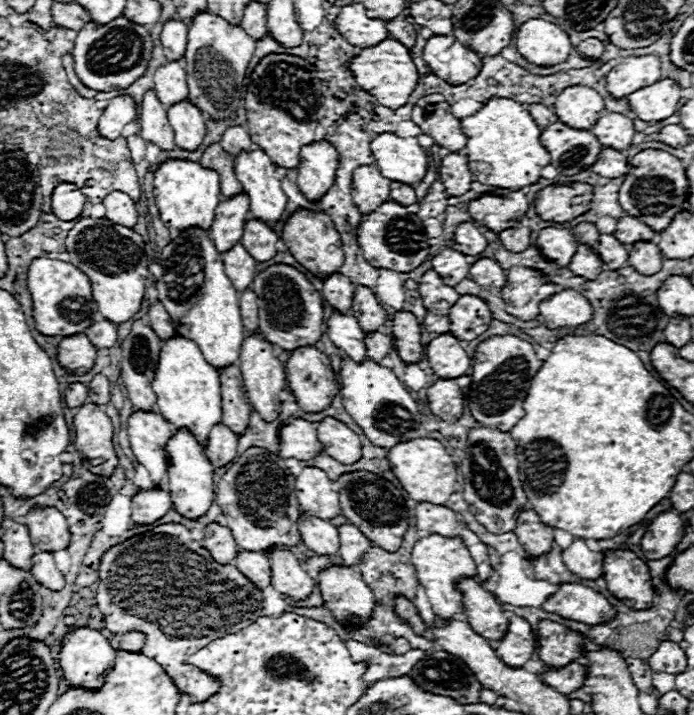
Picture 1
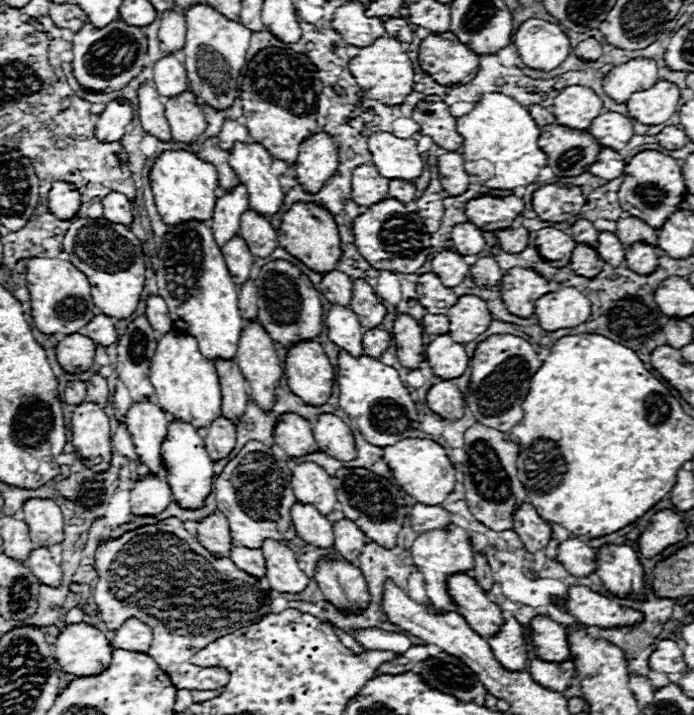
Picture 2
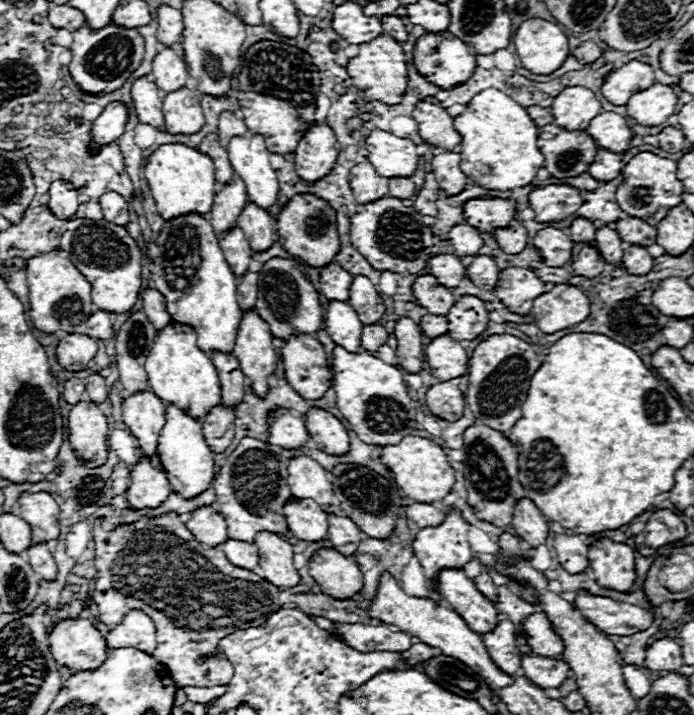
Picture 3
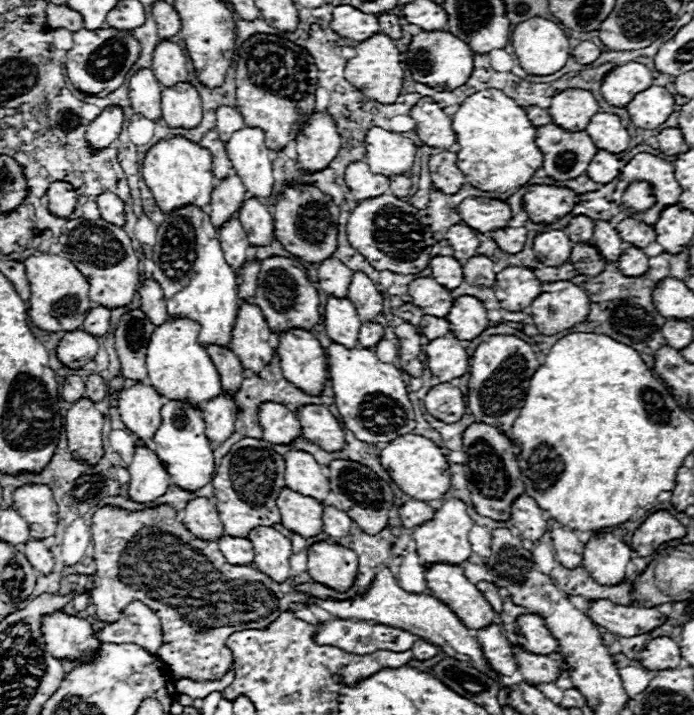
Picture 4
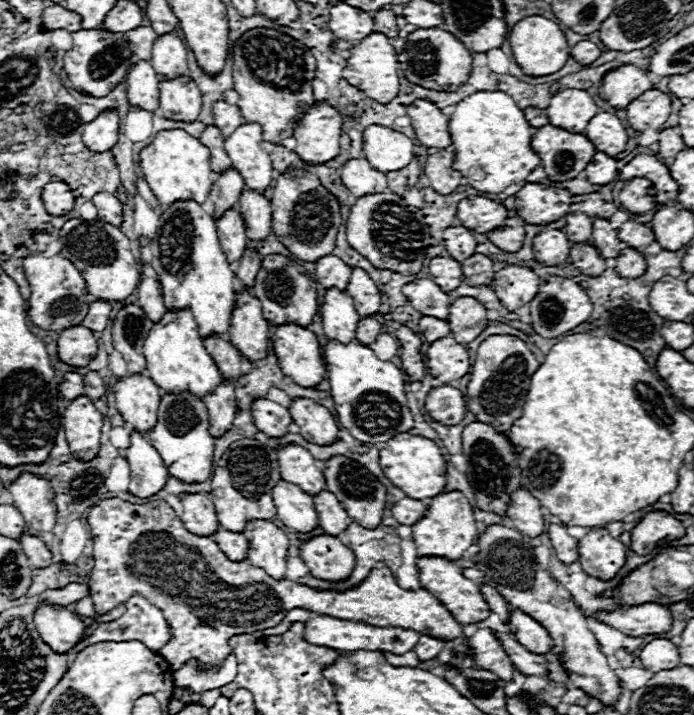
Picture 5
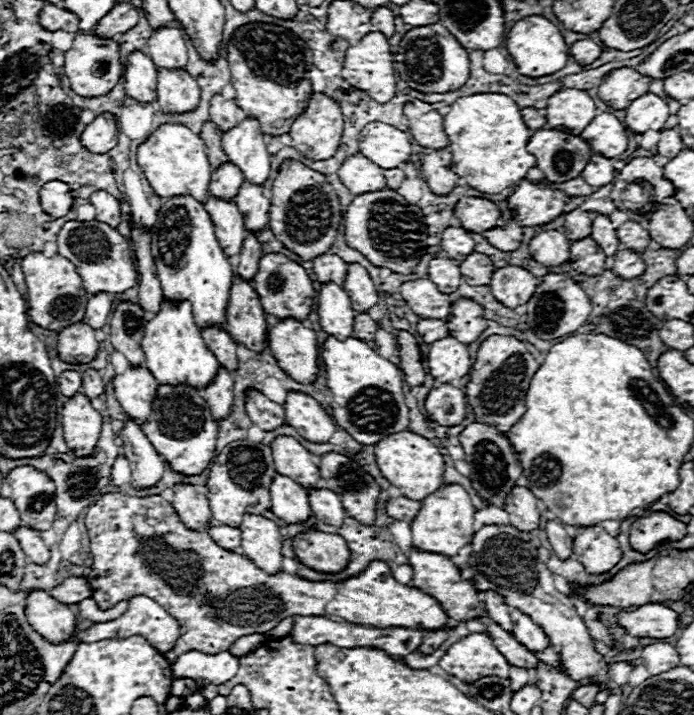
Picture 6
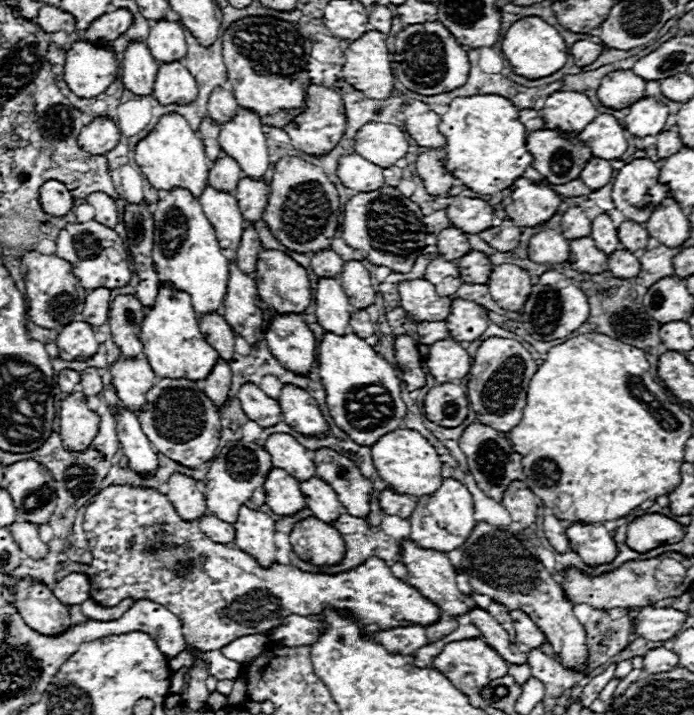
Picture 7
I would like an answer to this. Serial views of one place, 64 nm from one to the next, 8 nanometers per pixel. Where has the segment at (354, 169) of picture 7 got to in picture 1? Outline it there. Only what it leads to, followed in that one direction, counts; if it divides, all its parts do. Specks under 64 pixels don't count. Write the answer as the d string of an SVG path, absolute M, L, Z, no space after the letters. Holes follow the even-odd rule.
M358 166L352 178L352 198L362 214L370 214L376 206L388 202L390 198L390 180L372 166Z

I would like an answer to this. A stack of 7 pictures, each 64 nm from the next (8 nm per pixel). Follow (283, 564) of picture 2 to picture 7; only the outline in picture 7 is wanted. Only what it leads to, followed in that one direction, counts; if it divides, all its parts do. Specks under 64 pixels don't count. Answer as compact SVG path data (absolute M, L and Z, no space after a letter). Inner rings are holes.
M246 506L240 508L238 522L234 524L236 528L236 548L244 550L246 554L252 554L264 568L272 566L276 560L276 544L274 544L274 520L260 512L260 510L250 510Z

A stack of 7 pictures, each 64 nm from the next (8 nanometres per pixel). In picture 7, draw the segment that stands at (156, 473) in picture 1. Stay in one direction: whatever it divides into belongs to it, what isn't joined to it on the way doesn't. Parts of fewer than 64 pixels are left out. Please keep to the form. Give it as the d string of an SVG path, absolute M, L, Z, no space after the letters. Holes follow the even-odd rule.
M130 358L126 362L114 362L112 368L112 384L116 388L118 398L128 410L140 412L146 402L146 392L156 384L156 374L152 372L146 358Z

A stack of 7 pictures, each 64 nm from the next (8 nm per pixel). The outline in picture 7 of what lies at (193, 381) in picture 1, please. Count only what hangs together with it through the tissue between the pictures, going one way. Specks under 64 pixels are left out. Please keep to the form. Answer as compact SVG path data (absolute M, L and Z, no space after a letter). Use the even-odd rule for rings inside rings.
M164 286L160 288L154 308L144 318L140 340L148 364L152 366L154 374L160 378L192 378L194 382L204 380L212 372L218 360L216 350L204 340L198 328L198 320L190 296L174 288L164 288Z

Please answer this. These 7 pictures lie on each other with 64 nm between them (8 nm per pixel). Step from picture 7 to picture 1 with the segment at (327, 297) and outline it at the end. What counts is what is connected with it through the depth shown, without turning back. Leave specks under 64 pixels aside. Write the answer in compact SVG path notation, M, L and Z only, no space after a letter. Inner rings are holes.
M332 312L328 320L328 336L334 346L340 348L348 358L356 362L364 362L364 358L368 358L364 346L366 332L360 328L354 316L342 316L338 312Z

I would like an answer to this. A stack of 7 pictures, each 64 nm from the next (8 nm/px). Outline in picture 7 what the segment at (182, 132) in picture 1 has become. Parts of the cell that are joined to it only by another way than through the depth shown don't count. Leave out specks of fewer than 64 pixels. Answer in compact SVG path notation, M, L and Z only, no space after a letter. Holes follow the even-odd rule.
M182 62L158 66L158 74L154 82L154 98L162 106L194 102L196 94L198 94L196 80L186 70L186 66L182 66Z

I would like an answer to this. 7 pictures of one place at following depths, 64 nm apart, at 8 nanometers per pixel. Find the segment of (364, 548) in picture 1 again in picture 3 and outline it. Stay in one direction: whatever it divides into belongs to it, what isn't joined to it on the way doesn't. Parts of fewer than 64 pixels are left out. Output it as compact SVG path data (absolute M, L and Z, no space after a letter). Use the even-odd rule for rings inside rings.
M328 516L328 524L330 524L328 528L330 542L344 556L352 556L360 540L366 538L366 534L360 532L360 528L346 516Z

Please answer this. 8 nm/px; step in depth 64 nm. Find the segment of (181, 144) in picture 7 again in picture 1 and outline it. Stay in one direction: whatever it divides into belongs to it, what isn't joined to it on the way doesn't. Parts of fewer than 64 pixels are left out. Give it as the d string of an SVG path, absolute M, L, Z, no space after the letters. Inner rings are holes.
M166 160L154 174L154 198L160 218L168 228L184 230L188 226L200 226L202 230L210 230L216 206L220 204L220 180L214 170L202 168L196 162Z

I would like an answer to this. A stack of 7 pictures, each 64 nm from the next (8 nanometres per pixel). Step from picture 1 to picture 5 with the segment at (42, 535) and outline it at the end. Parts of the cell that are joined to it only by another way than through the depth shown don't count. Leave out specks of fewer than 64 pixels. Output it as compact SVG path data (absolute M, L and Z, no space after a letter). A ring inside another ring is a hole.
M26 472L10 486L10 494L14 506L20 510L20 514L24 514L24 522L30 534L42 536L54 530L56 504L54 490L48 480L36 478Z

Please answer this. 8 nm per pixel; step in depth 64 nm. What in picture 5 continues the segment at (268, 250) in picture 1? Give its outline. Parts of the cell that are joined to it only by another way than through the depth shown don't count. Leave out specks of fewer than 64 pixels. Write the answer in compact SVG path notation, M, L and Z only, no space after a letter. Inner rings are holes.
M244 190L236 204L236 210L244 218L248 240L258 242L272 234L272 230L270 230L272 228L270 200L266 200L262 194L258 194L254 190Z

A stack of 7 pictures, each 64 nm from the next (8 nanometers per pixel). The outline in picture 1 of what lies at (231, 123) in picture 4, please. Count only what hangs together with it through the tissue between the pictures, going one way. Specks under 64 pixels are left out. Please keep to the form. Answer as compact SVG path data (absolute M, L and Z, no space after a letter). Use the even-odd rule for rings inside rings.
M232 126L224 132L220 146L224 146L224 150L228 150L228 154L236 156L240 154L240 150L256 150L254 142L250 140L247 126Z

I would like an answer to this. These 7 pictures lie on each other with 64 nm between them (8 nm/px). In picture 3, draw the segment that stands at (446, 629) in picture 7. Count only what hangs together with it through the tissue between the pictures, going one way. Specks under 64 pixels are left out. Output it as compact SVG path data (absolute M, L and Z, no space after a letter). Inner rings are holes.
M424 642L412 644L412 646L410 646L410 650L406 650L406 654L404 654L404 660L402 660L402 666L400 666L400 668L404 668L404 662L406 662L408 666L414 666L414 664L418 664L418 662L430 660L430 658L440 654L442 654L442 651L439 648L424 644Z

